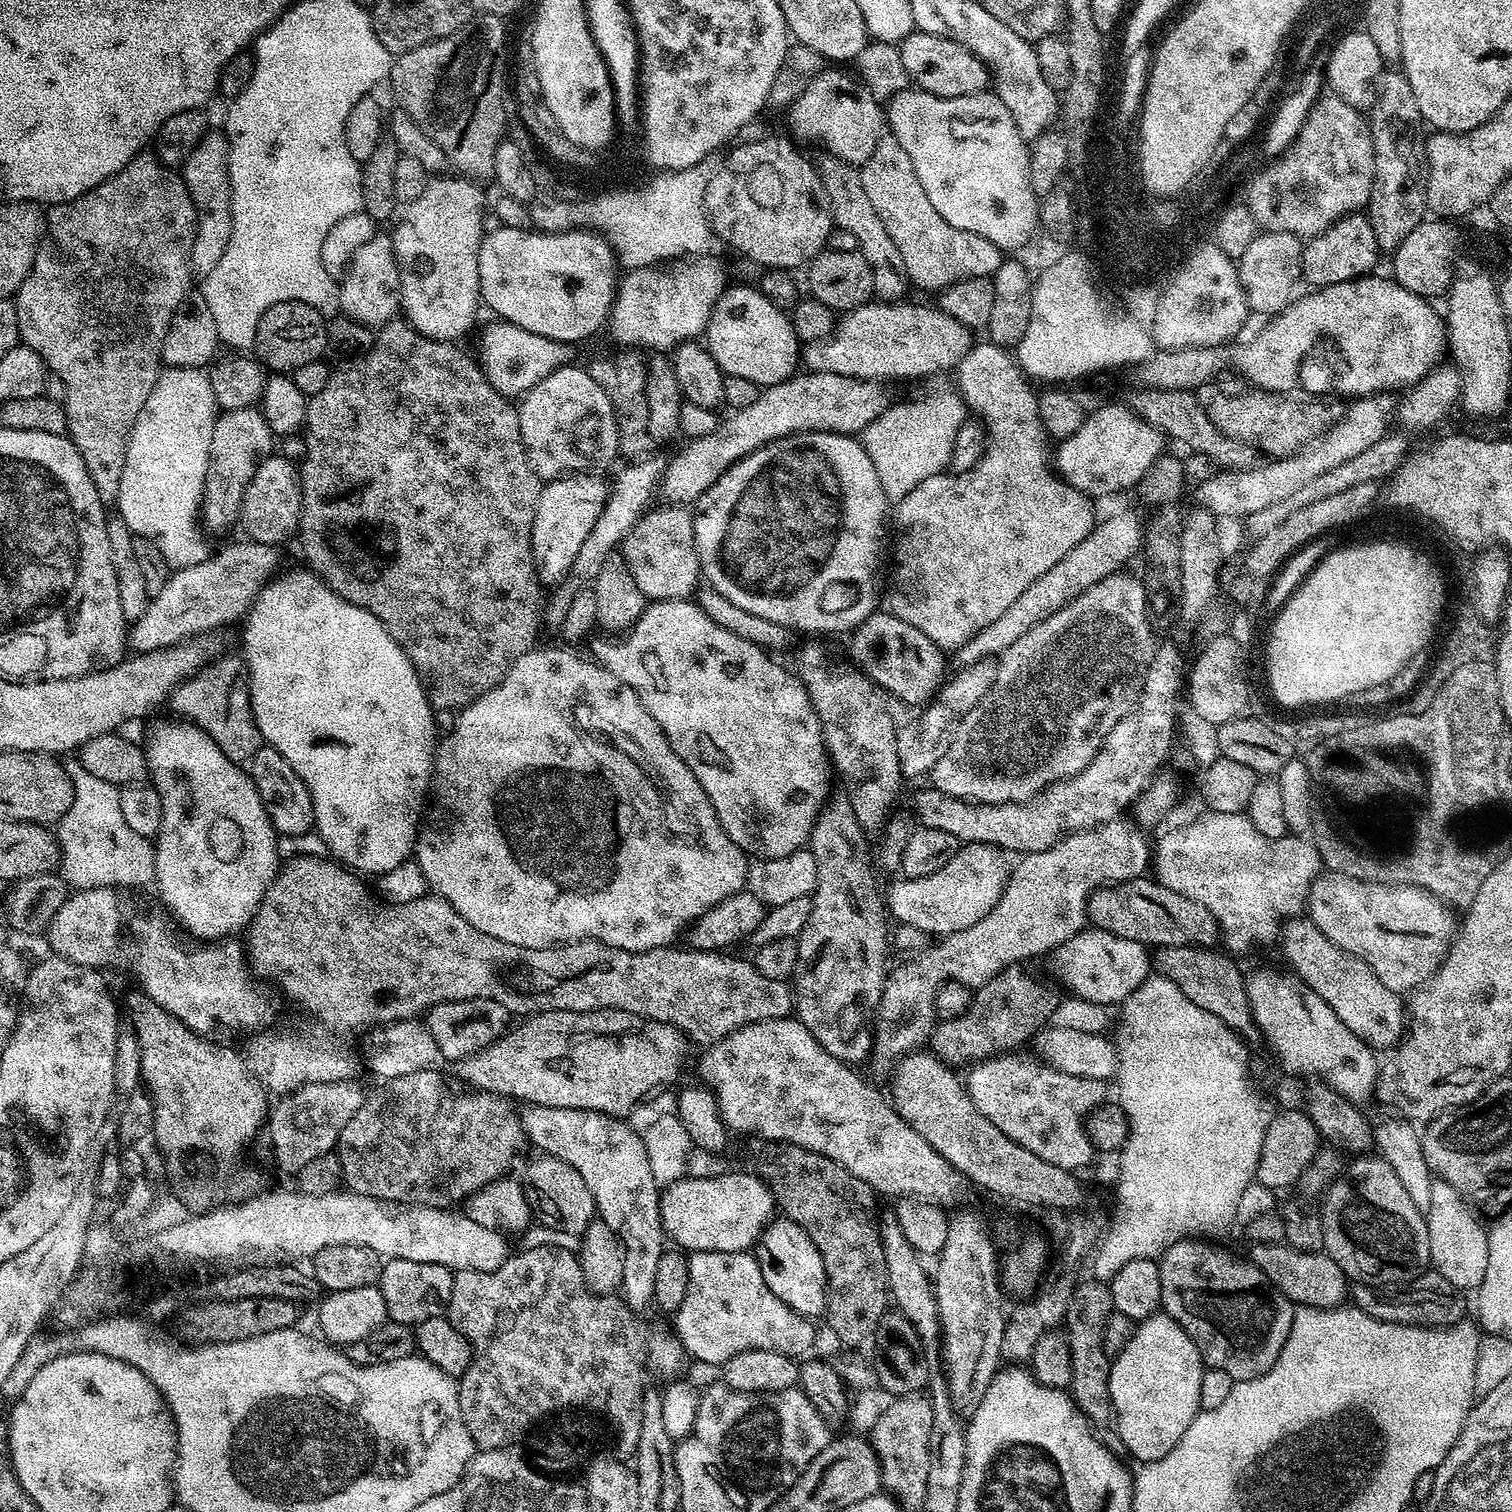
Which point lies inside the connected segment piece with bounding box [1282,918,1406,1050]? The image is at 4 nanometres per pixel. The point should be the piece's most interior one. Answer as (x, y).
(1374, 1013)

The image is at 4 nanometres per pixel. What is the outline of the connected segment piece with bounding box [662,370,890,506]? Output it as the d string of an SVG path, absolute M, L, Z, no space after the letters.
M808 370L805 376L794 374L781 384L767 385L758 399L745 408L737 408L728 421L717 423L716 429L697 440L688 440L685 448L662 472L662 490L669 505L688 506L730 466L743 456L802 432L837 432L843 436L863 433L874 418L881 416L890 406L885 385L878 380L860 380L833 372Z

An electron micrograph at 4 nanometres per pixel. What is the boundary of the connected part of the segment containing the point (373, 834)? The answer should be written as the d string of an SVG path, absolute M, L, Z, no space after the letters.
M311 571L292 572L289 576L281 575L273 579L261 590L256 601L246 613L248 625L244 628L244 649L242 655L248 670L248 689L252 699L252 713L260 731L263 743L267 747L278 750L286 762L302 778L310 798L314 802L315 831L320 831L324 844L329 848L331 855L339 863L355 870L357 873L376 872L383 874L394 870L403 860L413 855L416 846L416 837L422 827L420 811L424 808L424 799L429 799L430 789L434 784L434 765L436 763L436 749L438 735L436 736L436 720L428 696L424 693L422 682L406 654L386 634L382 622L374 618L362 606L354 606L343 600L338 593L326 587L323 580Z

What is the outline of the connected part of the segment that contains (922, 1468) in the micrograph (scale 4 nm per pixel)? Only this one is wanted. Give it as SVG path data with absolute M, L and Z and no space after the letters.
M917 1394L896 1398L893 1405L878 1418L870 1433L870 1443L880 1463L880 1482L883 1491L893 1497L904 1510L923 1509L926 1498L926 1474L930 1474L932 1465L930 1445L933 1443L932 1422L934 1419L934 1404L931 1404L926 1397L927 1395Z

